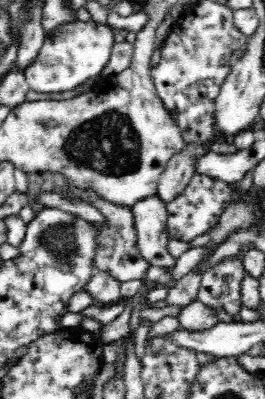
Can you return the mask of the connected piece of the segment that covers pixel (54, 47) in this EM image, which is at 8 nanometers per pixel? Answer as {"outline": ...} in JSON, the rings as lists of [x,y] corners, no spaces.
{"outline":[[[90,21],[72,28],[74,28],[72,33],[63,34],[63,27],[61,27],[55,35],[45,37],[37,61],[28,67],[24,74],[31,90],[45,94],[71,91],[91,80],[95,75],[101,74],[111,62],[116,38],[107,24],[96,24]]]}

